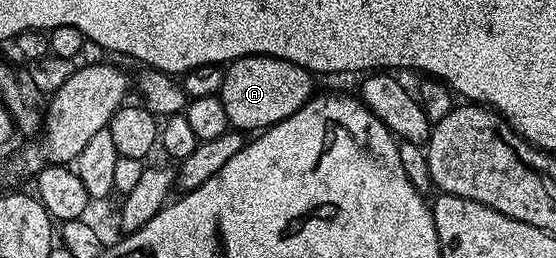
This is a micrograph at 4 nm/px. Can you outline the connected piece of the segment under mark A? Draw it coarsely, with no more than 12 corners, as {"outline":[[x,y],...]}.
{"outline":[[273,56],[227,65],[218,95],[252,134],[312,99],[313,73]]}

